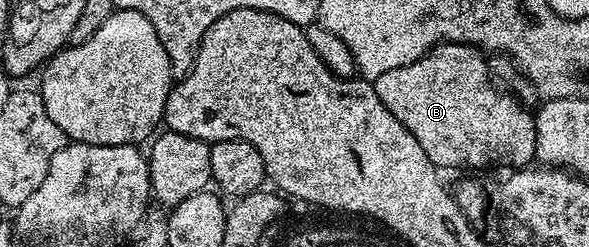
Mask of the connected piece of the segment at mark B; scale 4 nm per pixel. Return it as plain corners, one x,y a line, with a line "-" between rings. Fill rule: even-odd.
444,41
420,59
373,78
380,103
412,131
412,139
424,147
424,155
428,155
439,170
513,171
529,166
536,158
534,113
514,94
494,94
488,89
484,75
490,72
490,65
486,57
475,45
-
474,93
490,101
490,111
474,111

